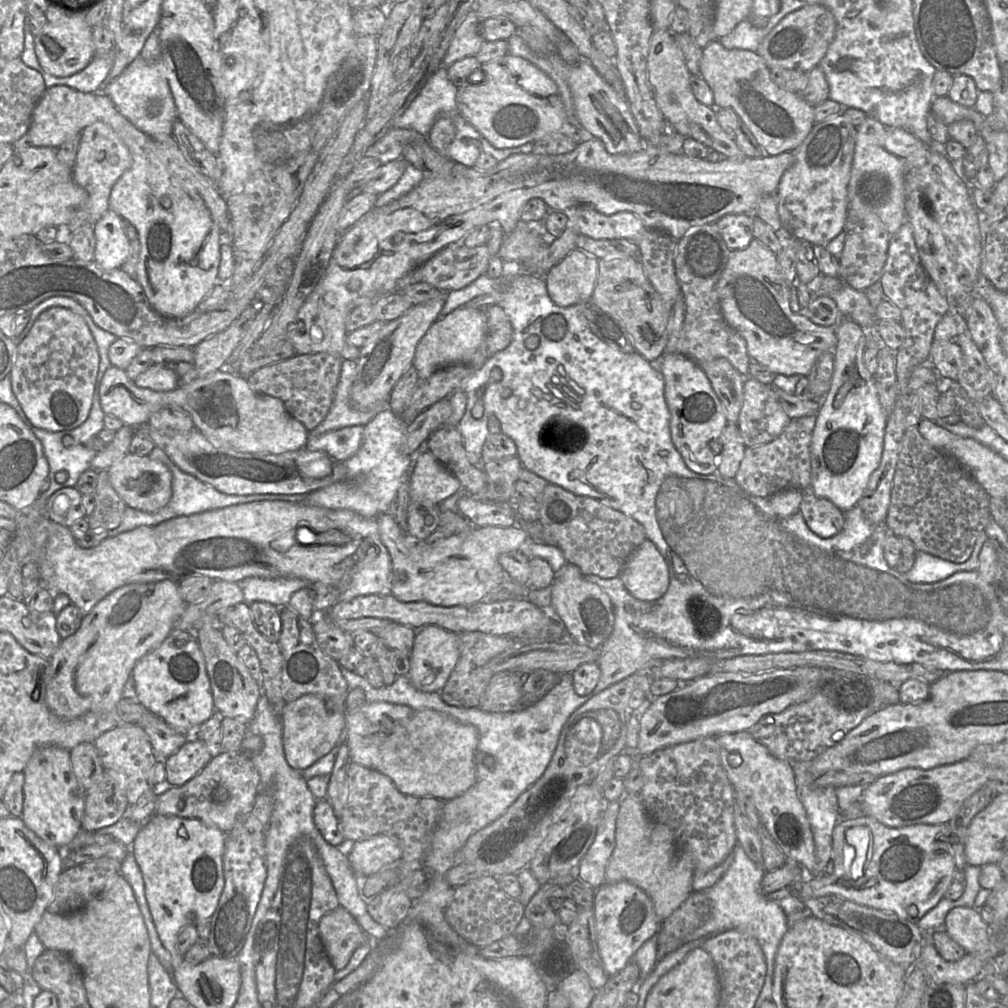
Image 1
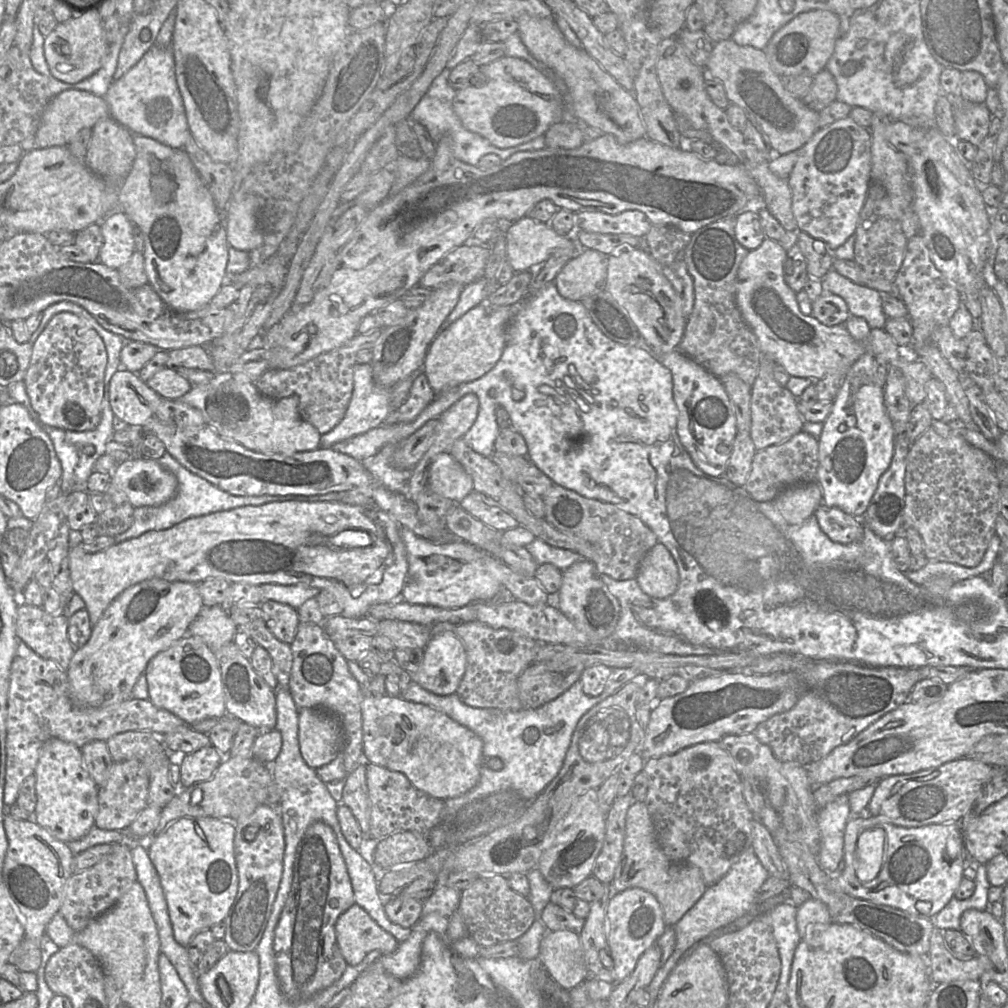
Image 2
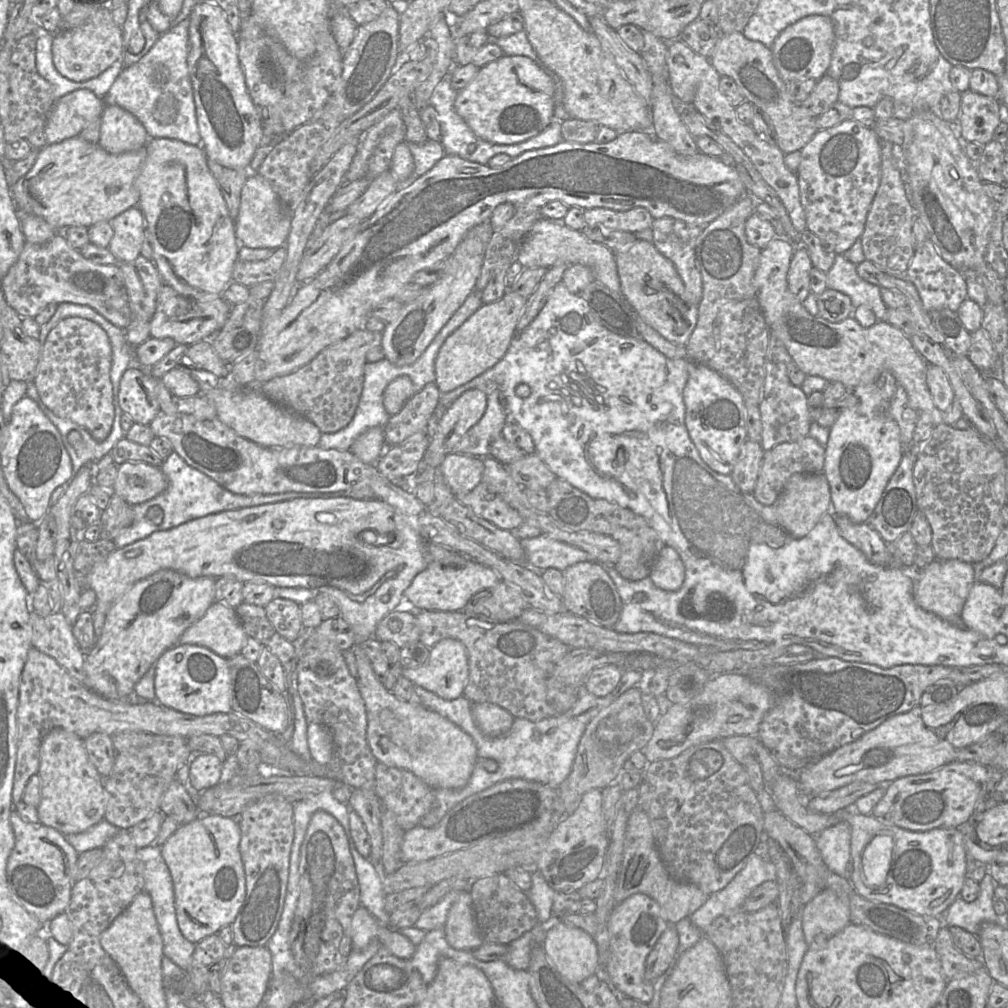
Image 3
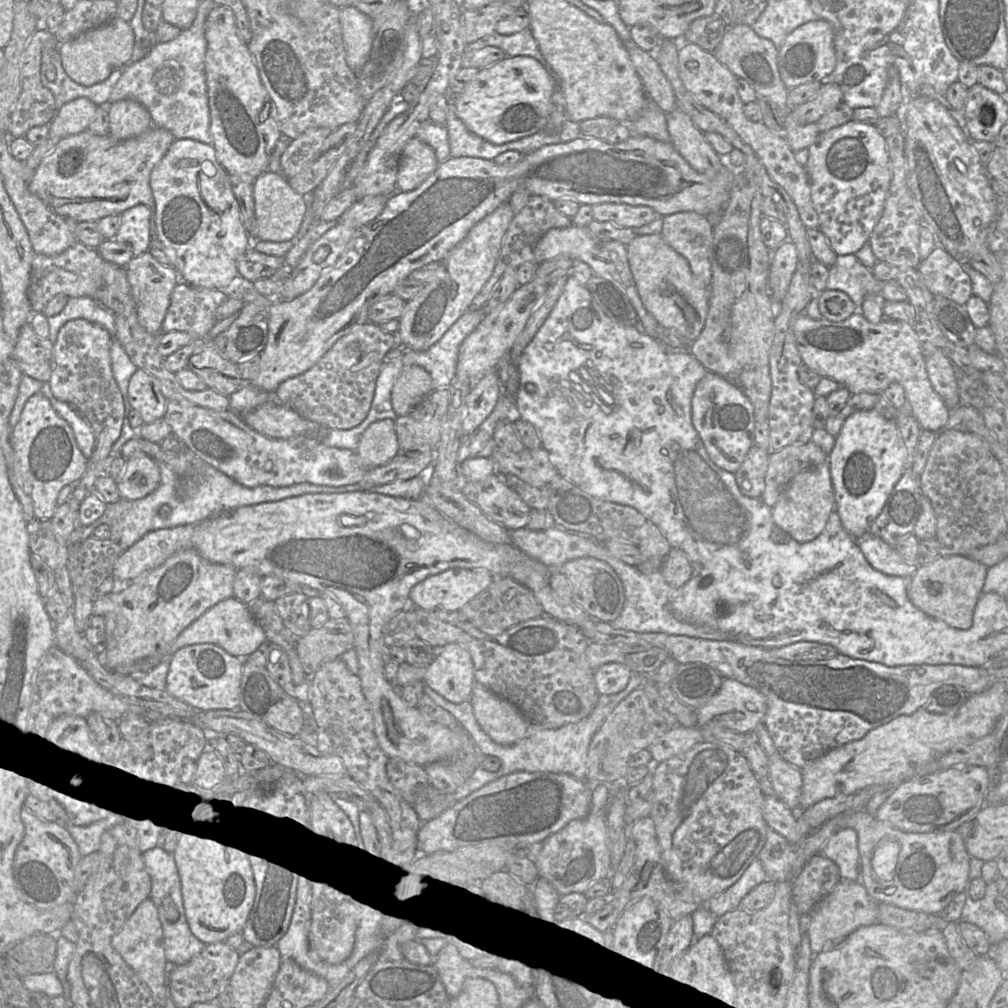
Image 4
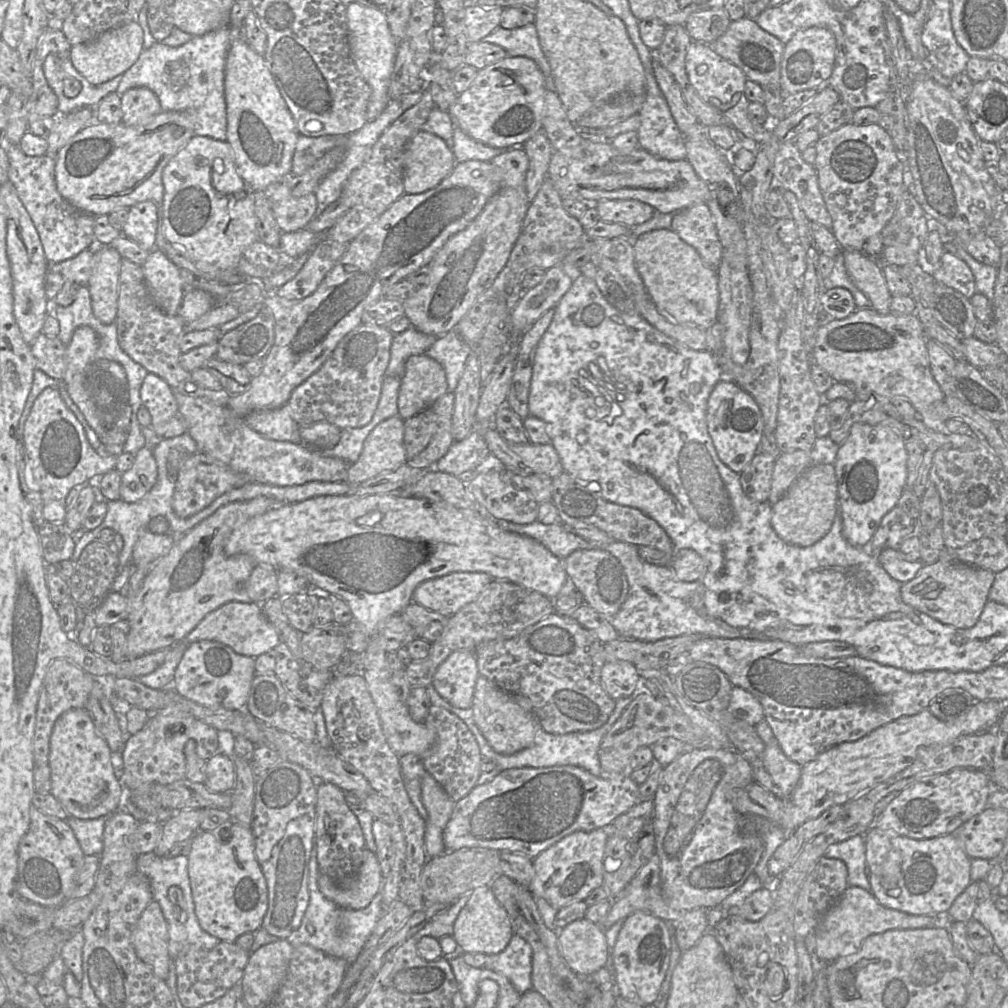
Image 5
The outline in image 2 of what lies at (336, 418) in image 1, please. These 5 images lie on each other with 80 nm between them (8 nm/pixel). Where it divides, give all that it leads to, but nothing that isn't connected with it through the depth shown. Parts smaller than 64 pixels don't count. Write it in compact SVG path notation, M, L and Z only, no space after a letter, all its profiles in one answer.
M357 363L354 368L353 393L345 416L331 431L320 436L319 447L332 447L338 442L382 426L387 417L407 399L414 377L415 375L410 375L393 387L386 388L379 386L373 380L370 363Z

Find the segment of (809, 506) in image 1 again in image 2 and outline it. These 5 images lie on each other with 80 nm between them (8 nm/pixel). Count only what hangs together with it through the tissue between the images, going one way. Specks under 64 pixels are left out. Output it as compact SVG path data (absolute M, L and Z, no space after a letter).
M820 505L813 515L821 530L834 542L849 544L862 539L865 524L837 507Z

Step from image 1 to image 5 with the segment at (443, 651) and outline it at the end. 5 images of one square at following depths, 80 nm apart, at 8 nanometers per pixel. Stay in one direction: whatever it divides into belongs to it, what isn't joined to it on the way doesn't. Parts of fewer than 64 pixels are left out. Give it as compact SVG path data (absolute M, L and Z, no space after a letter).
M456 650L438 667L431 685L452 706L467 709L471 707L479 676L474 652Z

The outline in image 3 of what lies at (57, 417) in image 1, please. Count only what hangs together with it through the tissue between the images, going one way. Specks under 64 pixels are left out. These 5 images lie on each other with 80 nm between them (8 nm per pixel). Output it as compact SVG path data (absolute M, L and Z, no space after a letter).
M81 317L60 320L42 344L32 384L44 407L82 426L97 441L105 440L114 422L114 395L110 379L112 350L107 333Z

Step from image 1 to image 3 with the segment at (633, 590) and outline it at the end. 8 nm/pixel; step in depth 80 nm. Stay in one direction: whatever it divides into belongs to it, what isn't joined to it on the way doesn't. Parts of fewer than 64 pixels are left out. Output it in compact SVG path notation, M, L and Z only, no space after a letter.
M665 545L648 576L654 585L665 591L677 591L685 579L685 566L678 552Z

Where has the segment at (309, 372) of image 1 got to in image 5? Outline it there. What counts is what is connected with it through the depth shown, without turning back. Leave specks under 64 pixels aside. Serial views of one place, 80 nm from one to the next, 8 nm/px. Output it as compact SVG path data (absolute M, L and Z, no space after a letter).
M363 323L345 335L325 363L293 390L287 405L294 421L300 427L328 422L340 429L368 424L380 399L393 337L386 327Z

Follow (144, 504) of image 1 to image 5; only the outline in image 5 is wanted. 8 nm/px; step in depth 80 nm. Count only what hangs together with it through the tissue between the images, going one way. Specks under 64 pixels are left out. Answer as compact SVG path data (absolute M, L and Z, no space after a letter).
M145 446L135 454L132 467L122 473L120 499L128 503L139 501L154 486L157 475L153 452Z

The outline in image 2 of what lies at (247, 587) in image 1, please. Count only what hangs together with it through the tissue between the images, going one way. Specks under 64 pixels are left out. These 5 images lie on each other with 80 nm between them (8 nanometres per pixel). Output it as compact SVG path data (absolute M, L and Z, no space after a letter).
M262 584L258 587L263 600L287 604L296 609L308 599L315 598L319 592L319 589L307 584Z

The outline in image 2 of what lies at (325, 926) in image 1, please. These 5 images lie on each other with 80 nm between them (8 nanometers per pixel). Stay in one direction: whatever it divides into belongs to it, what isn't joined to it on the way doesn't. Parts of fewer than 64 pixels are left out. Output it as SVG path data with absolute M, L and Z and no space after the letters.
M357 904L339 916L335 932L339 949L348 965L360 963L371 951L392 953L399 945L393 935L381 928Z

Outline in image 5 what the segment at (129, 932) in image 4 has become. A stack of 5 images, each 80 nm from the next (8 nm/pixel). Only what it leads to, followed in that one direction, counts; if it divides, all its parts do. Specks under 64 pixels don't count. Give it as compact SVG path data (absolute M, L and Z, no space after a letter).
M154 900L142 912L133 931L137 956L166 980L172 959L168 953L168 927L160 905Z

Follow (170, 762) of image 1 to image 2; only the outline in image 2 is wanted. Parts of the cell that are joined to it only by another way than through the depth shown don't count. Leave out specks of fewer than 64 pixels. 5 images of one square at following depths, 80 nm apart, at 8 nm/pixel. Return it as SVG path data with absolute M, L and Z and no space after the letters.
M212 746L184 755L180 763L179 785L190 787L209 780L223 758L223 755Z

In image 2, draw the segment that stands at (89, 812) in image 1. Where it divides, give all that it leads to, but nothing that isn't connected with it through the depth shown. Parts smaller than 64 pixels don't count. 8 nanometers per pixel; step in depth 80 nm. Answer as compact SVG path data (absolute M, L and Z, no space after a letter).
M140 760L113 762L103 784L98 786L98 812L94 826L126 831L139 813L148 806L149 783L149 771Z

